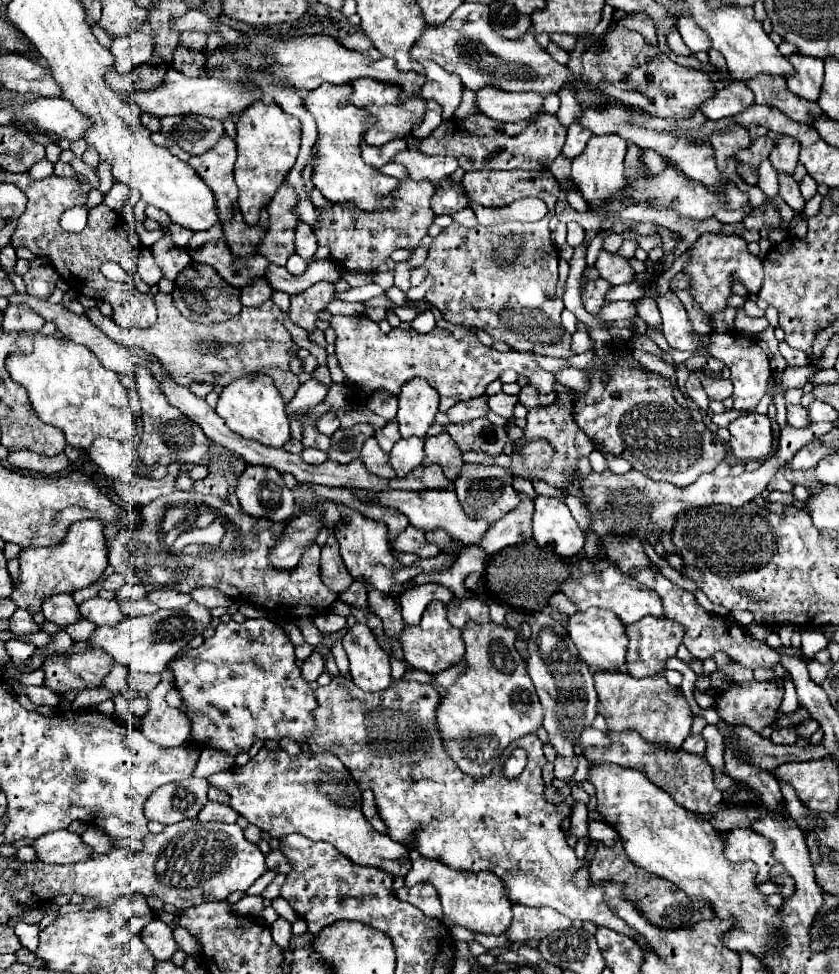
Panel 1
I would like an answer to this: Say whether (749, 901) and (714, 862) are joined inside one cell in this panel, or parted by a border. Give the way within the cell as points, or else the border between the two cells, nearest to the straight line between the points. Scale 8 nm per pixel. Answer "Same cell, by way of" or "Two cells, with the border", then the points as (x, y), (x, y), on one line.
Same cell, by way of (749, 900), (733, 893)

